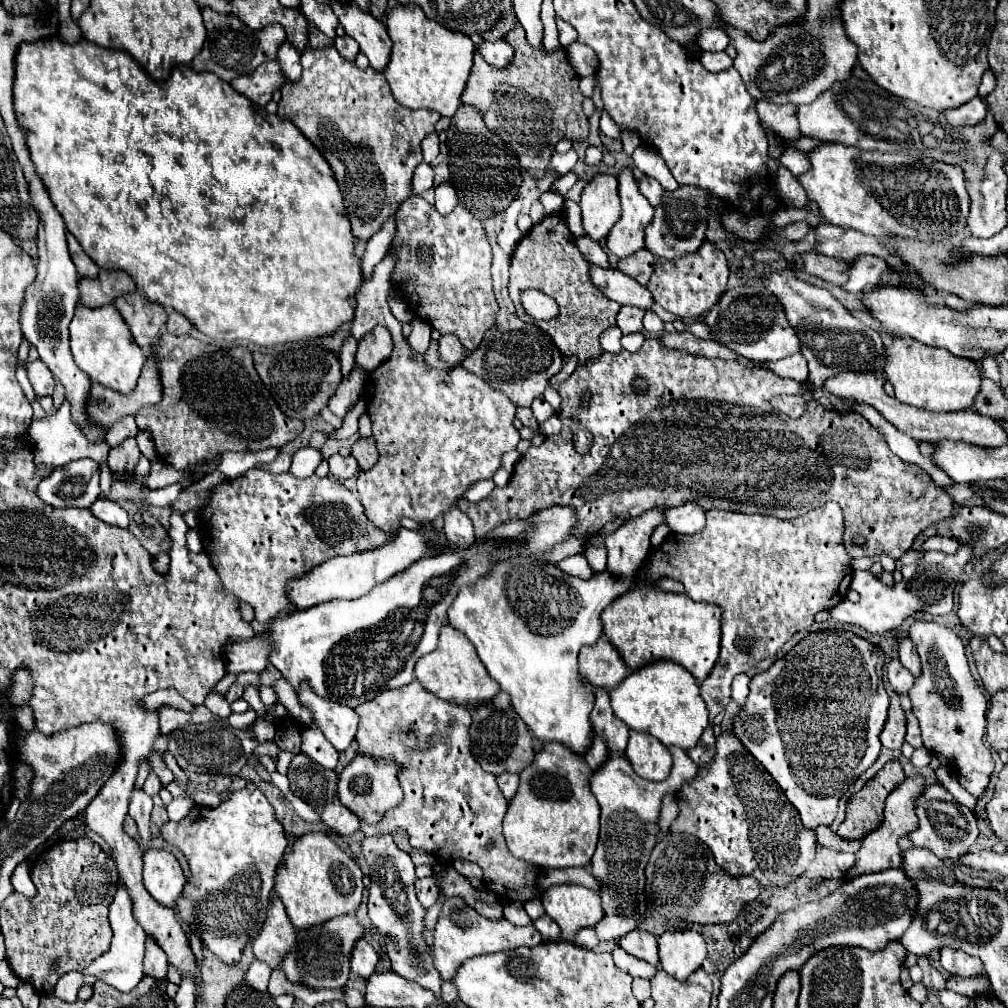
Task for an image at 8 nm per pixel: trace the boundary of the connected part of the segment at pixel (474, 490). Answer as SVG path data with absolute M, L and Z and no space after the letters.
M483 479L483 481L477 481L475 485L471 485L471 489L467 489L467 493L463 495L463 499L473 501L473 503L483 501L485 497L489 497L489 495L491 495L493 487L495 487L493 479Z

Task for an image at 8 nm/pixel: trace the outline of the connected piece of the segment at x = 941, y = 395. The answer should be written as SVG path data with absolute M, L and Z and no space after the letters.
M891 337L885 345L887 367L883 369L889 383L895 389L895 399L927 411L965 411L971 407L979 387L981 371L969 361L947 353L947 349L935 349L915 341L911 337Z

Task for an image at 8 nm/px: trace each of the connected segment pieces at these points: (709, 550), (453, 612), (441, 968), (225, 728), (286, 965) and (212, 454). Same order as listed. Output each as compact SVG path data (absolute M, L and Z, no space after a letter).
M825 503L825 505L821 505L821 507L813 509L813 511L809 511L809 513L801 515L801 517L797 517L797 519L785 519L785 521L783 521L783 519L777 519L777 517L761 517L761 515L745 515L745 513L735 513L735 511L711 509L711 511L707 511L707 525L703 527L703 531L699 531L699 533L695 533L695 535L677 535L677 533L671 533L659 549L653 549L653 551L651 551L651 561L649 561L649 565L645 565L645 569L643 569L643 577L641 577L641 581L643 581L643 583L645 583L645 581L655 581L657 577L673 577L673 579L679 579L679 581L685 585L685 593L687 593L693 601L707 601L707 603L715 603L715 605L719 605L719 607L723 609L721 655L719 655L719 659L717 659L717 663L715 663L715 667L713 667L711 675L701 683L701 697L705 699L707 709L709 709L709 727L703 731L699 745L697 745L695 749L687 751L687 755L689 755L689 757L691 757L699 767L705 767L705 765L711 761L711 757L715 755L713 717L717 717L717 715L727 707L727 703L729 703L729 699L727 699L727 697L731 695L731 681L733 681L733 677L735 677L735 675L739 675L739 673L749 671L749 669L751 669L751 667L755 667L761 659L775 657L775 651L777 651L777 649L779 649L779 647L781 647L781 645L783 645L791 635L795 635L797 631L807 629L807 627L811 627L811 625L813 625L813 617L815 617L815 613L817 613L817 611L821 611L821 609L833 609L839 601L843 601L843 599L845 599L845 593L847 593L849 583L851 583L851 567L847 565L849 555L847 555L845 547L841 545L841 541L843 541L843 513L841 513L839 505L835 505L835 503Z
M509 557L507 561L499 561L499 565L495 565L495 569L491 569L491 573L487 573L487 577L483 577L483 581L477 581L475 585L463 585L463 589L459 589L455 601L451 603L449 611L447 611L447 617L449 617L449 625L463 631L469 641L475 645L477 653L479 653L479 659L481 663L485 665L487 673L491 679L495 679L499 685L501 685L501 691L509 693L511 697L511 705L515 709L515 713L525 721L525 725L533 731L533 735L545 745L545 743L561 743L565 745L567 749L571 749L573 753L577 755L585 755L589 751L589 747L593 745L593 731L591 731L591 711L593 711L593 687L591 683L587 683L581 675L579 675L579 667L577 667L577 655L579 655L579 649L583 645L593 645L599 637L601 637L601 631L603 631L603 625L601 625L601 611L611 605L619 595L627 593L633 585L637 585L639 581L639 569L631 575L631 579L627 581L615 581L615 577L611 577L611 573L607 573L607 569L603 569L601 573L595 573L591 579L579 579L579 577L571 577L567 573L563 573L557 565L547 565L543 561L537 561L537 559L531 559L531 557Z
M451 897L451 899L443 901L443 909L441 909L441 915L439 915L435 931L433 931L431 951L433 951L433 961L441 975L441 981L449 981L465 959L471 959L475 955L483 955L483 953L507 951L507 949L515 949L515 947L523 947L523 945L535 947L539 943L541 943L541 935L533 925L517 927L513 923L507 923L505 919L499 919L499 921L485 919L475 909L467 907L467 903L461 897Z
M227 719L215 721L215 725L195 725L187 723L183 727L177 727L175 731L167 733L169 747L167 751L173 753L173 757L179 761L179 767L183 771L195 771L195 773L215 773L215 775L237 775L241 767L247 763L247 759L253 755L255 747L261 745L267 739L275 737L275 725L257 719L251 731L233 729Z
M347 913L347 917L335 917L331 921L325 921L323 925L315 925L315 929L299 929L297 945L287 953L287 957L283 957L281 971L285 973L287 981L301 983L309 989L345 987L351 971L351 949L363 935L365 929L353 913Z
M165 333L163 339L161 339L161 343L159 343L157 347L153 347L153 349L155 349L155 359L157 359L159 371L161 371L163 399L159 401L159 405L149 405L149 407L139 409L139 413L137 413L135 417L137 417L139 429L147 429L147 431L151 433L159 457L161 457L165 463L173 465L175 469L197 471L197 473L209 475L209 473L213 473L213 471L217 469L217 457L219 457L221 453L225 453L225 451L253 451L253 453L255 453L255 451L263 451L263 449L269 449L269 447L279 449L279 447L283 447L285 443L293 441L293 439L303 431L303 421L287 417L287 415L279 409L279 405L275 403L275 399L271 397L271 393L265 389L265 385L261 383L261 379L259 379L259 375L257 375L257 371L255 371L255 367L253 367L253 359L251 359L251 351L249 351L249 349L245 349L245 347L229 347L229 349L223 349L223 347L207 345L207 343L199 341L199 339L193 339L191 335L187 335L187 337L175 337L173 333Z

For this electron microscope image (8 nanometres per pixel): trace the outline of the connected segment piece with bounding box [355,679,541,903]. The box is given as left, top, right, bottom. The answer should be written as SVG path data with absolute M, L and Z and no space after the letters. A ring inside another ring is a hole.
M413 679L409 685L401 689L389 689L379 693L375 699L365 701L357 705L357 715L361 717L359 721L359 731L357 731L357 743L359 743L359 753L371 753L373 757L393 757L403 765L403 771L399 773L399 781L403 787L403 803L389 813L381 817L379 823L367 825L365 821L359 823L359 829L371 837L377 833L393 833L393 831L407 831L411 847L423 849L429 855L433 855L439 861L453 863L455 859L467 859L477 863L483 869L483 883L485 887L501 897L501 901L531 901L541 895L537 877L541 867L531 865L523 859L515 859L507 845L505 837L501 833L501 823L507 811L507 801L501 795L495 775L483 771L479 763L471 755L471 739L469 739L469 725L471 725L471 715L465 707L461 705L451 705L427 689L419 685L417 679ZM493 841L493 847L487 849L487 843Z

